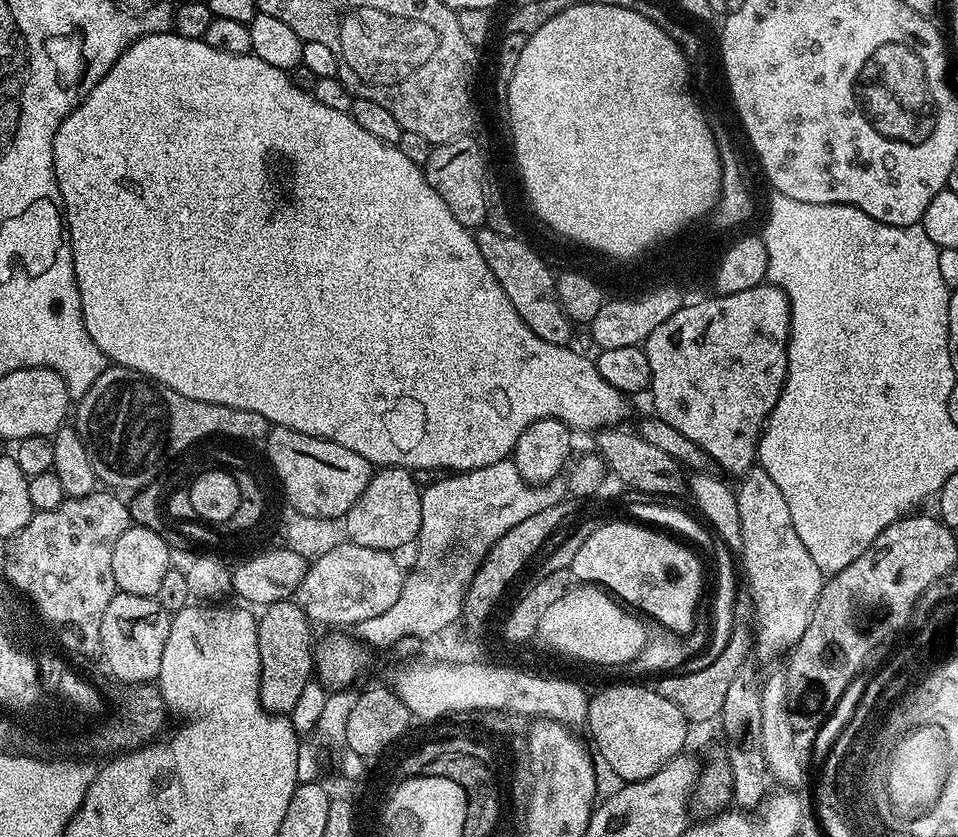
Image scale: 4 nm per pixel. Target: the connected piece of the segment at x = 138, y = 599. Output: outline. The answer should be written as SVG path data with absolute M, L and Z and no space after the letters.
M117 591L116 597L110 602L110 606L106 606L106 614L102 614L102 634L100 635L100 651L98 653L99 659L104 659L104 668L113 676L113 681L119 682L121 685L155 681L160 674L162 650L166 650L166 638L170 638L171 625L172 616L159 604L154 596L143 596L142 594L130 594L129 592Z

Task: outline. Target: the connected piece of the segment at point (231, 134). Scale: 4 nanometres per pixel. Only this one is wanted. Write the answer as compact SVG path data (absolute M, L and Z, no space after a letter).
M171 31L171 32L155 32L155 33L154 33L154 34L150 34L150 35L149 35L149 36L139 36L139 38L138 38L138 39L137 39L137 40L135 40L135 42L133 42L133 43L132 43L132 44L130 44L130 45L128 45L128 48L127 48L127 49L126 49L126 50L125 50L125 51L124 51L124 52L123 52L123 53L122 53L122 54L121 54L121 55L120 55L120 57L119 57L119 58L118 58L118 62L114 62L114 66L110 66L110 70L109 70L109 71L108 71L108 72L107 72L107 74L106 74L106 75L104 75L104 77L103 77L103 78L102 78L102 79L100 79L100 81L98 81L98 83L96 83L96 84L95 84L95 85L94 85L94 87L93 87L93 88L91 88L91 90L89 90L89 91L88 91L88 93L87 93L87 94L86 94L86 95L85 95L85 96L84 96L84 97L83 97L83 99L81 99L81 101L80 101L80 103L79 103L79 104L77 104L77 105L76 105L76 107L75 107L75 108L73 108L73 109L72 109L72 113L70 113L70 115L68 115L68 117L66 117L66 119L64 119L64 121L63 121L63 122L61 122L61 124L60 124L60 125L59 125L59 126L58 126L58 130L57 130L57 131L56 131L56 133L55 133L55 134L54 134L54 174L55 174L55 175L56 175L56 181L57 181L57 182L58 182L58 190L59 190L59 191L60 191L60 197L61 197L61 198L62 198L62 202L63 202L63 203L64 203L64 218L65 218L65 221L66 221L66 227L67 227L67 230L68 230L68 241L70 241L70 242L71 242L71 244L72 244L72 257L73 257L73 258L74 258L74 278L75 278L75 279L76 279L76 281L77 281L77 282L78 282L78 290L79 290L79 291L80 291L80 309L81 309L81 310L82 310L82 318L83 318L83 319L84 319L84 321L85 321L85 322L86 322L86 334L90 334L90 338L94 338L94 342L95 342L95 343L96 343L96 345L97 345L97 346L98 346L98 350L102 350L102 354L103 354L103 355L104 355L104 356L107 356L107 357L108 357L108 359L109 359L109 361L111 361L111 363L112 363L112 364L113 364L113 365L116 365L116 366L119 366L119 367L121 367L121 368L129 368L129 369L130 369L130 370L134 370L134 371L135 371L135 372L141 372L141 373L142 373L142 374L143 374L143 375L144 375L144 377L146 377L146 378L147 378L147 379L149 379L149 380L151 380L151 381L153 381L153 382L155 382L155 383L157 383L157 384L165 384L165 385L166 385L166 387L167 387L167 388L169 388L169 389L170 389L170 390L174 390L174 391L175 391L175 392L177 392L177 393L178 393L178 394L182 394L182 395L183 395L183 396L185 396L185 397L186 397L186 398L194 398L194 399L195 399L195 400L197 400L197 401L198 401L198 402L214 402L214 403L215 403L215 404L217 404L217 405L218 405L218 406L234 406L234 407L235 407L235 408L241 408L241 409L242 409L242 410L254 410L254 414L262 414L262 418L266 418L266 419L267 419L267 420L268 420L268 422L269 422L269 425L272 425L272 426L275 426L275 427L278 427L278 428L289 428L289 429L290 429L290 430L298 430L298 431L299 431L299 432L301 432L301 433L302 433L302 434L306 434L306 435L307 435L307 436L321 436L321 438L322 438L322 439L323 439L323 440L329 440L329 441L330 441L330 442L338 442L338 446L346 446L346 450L354 450L354 454L362 454L362 458L366 458L366 459L367 459L367 460L368 460L368 463L369 463L369 464L371 464L371 465L373 465L373 466L383 466L383 467L386 467L386 468L406 468L406 469L409 469L409 470L413 470L413 469L416 469L416 468L433 468L433 469L435 469L435 470L442 470L442 468L448 468L448 469L444 469L444 470L447 470L447 471L448 471L448 472L449 472L449 473L460 473L460 472L470 472L470 471L472 471L472 470L474 470L474 469L475 469L475 468L478 468L478 467L484 467L484 466L490 466L490 464L491 464L491 463L494 463L494 462L498 462L498 461L499 461L499 460L507 460L507 459L509 459L509 457L511 457L511 456L512 456L512 455L513 455L513 452L514 452L514 449L515 449L515 446L516 446L516 443L517 443L517 442L518 442L518 438L519 438L519 437L520 437L520 436L521 436L521 434L523 434L523 432L524 432L524 431L525 431L525 430L527 430L527 429L528 429L528 427L530 427L530 426L531 426L531 425L532 425L532 423L533 423L533 422L534 422L534 421L535 421L535 420L544 420L544 419L554 419L554 420L560 420L560 421L561 421L561 422L563 422L563 424L566 424L566 425L568 425L568 427L569 427L569 428L571 428L571 429L573 429L573 430L575 430L575 431L576 431L576 432L577 432L577 433L580 433L580 432L590 432L590 434L592 434L592 433L595 433L595 432L596 432L596 431L597 431L597 430L601 430L601 429L605 429L605 428L610 428L610 427L613 427L613 426L620 426L620 425L623 425L623 424L624 424L624 423L625 423L625 422L623 422L623 420L624 420L624 419L626 419L626 418L627 418L627 416L628 416L628 400L629 400L629 397L628 397L628 396L627 396L627 395L625 395L625 393L623 393L623 392L619 392L619 391L618 391L618 390L614 390L614 386L610 386L610 382L606 382L606 378L602 378L602 374L598 374L598 370L597 370L597 369L596 369L596 365L595 365L595 363L593 363L593 361L592 361L592 360L591 360L591 359L589 359L589 357L588 357L588 360L587 360L587 358L586 358L586 357L584 357L584 356L583 356L583 354L582 354L582 353L580 353L580 352L575 352L575 350L574 350L574 349L572 349L572 346L565 346L565 345L563 345L563 344L551 344L551 343L550 343L550 342L546 342L546 341L545 341L545 340L543 340L543 339L542 339L542 338L538 338L538 337L537 337L537 336L536 336L536 335L535 335L535 334L534 334L534 330L530 330L530 326L526 326L526 322L522 322L522 318L521 318L521 317L520 317L520 315L519 315L519 314L518 314L518 310L514 310L514 306L510 306L510 298L506 298L506 290L502 290L502 286L498 286L498 278L494 278L494 274L490 274L490 266L486 266L486 258L482 258L482 250L478 250L478 246L477 246L477 245L476 245L476 237L475 237L475 235L473 235L473 233L472 233L472 232L471 232L471 231L469 231L469 229L467 229L467 228L464 228L464 227L463 227L463 226L462 226L462 225L460 225L460 224L459 224L459 223L458 223L458 221L457 221L457 219L455 219L455 218L454 218L454 215L453 215L453 214L450 214L450 210L448 210L448 209L447 209L447 206L446 206L446 204L445 204L445 202L442 202L442 198L440 198L440 197L439 197L439 196L438 196L438 194L436 194L436 193L435 193L435 190L433 190L433 189L432 189L432 188L431 188L431 186L430 186L430 182L426 182L426 181L425 181L425 180L424 180L424 169L423 169L423 167L421 167L421 165L418 165L418 164L415 164L415 163L414 163L414 162L410 162L410 158L406 158L406 154L402 154L402 150L401 150L401 149L400 149L400 148L399 148L399 147L398 147L398 146L397 146L397 145L395 145L395 144L383 144L383 143L382 143L382 142L378 142L378 138L373 138L373 136L371 136L371 134L370 134L370 133L369 133L369 132L368 132L368 131L367 131L367 130L362 130L362 126L358 126L358 122L354 122L354 118L353 118L353 117L352 117L352 116L351 116L351 115L350 115L350 114L349 114L349 113L347 113L347 112L343 112L343 111L342 111L342 110L333 110L333 109L331 109L331 108L328 108L328 107L326 107L326 106L322 106L322 102L318 102L318 98L314 98L314 97L313 97L313 96L312 96L312 94L311 94L311 92L307 92L307 91L306 91L306 90L302 90L302 89L301 89L301 88L299 88L299 87L298 87L298 85L297 85L297 84L295 84L295 83L294 83L294 82L293 82L293 81L292 81L292 78L291 78L291 75L289 75L289 73L288 73L288 72L287 72L287 71L285 71L285 69L282 69L282 68L275 68L275 67L274 67L274 66L270 66L270 62L262 62L262 58L258 58L258 57L257 57L257 56L253 56L253 55L251 55L251 54L249 54L249 55L247 55L247 56L235 56L235 55L234 55L234 54L222 54L222 50L214 50L214 49L213 49L213 48L211 48L211 47L210 47L210 46L206 46L206 45L205 45L205 44L204 44L204 41L203 41L203 40L191 40L191 39L190 39L190 38L182 38L182 37L181 37L181 36L177 36L177 35L176 35L176 33L175 33L175 31Z

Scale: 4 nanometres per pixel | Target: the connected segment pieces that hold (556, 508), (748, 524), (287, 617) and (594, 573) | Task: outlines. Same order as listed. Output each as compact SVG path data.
M565 498L560 503L537 512L510 528L502 538L493 544L477 568L473 580L468 583L463 600L461 623L466 636L481 635L481 630L492 610L499 602L510 582L523 570L524 566L537 554L554 530L570 517L578 508L579 501Z
M756 466L739 484L735 494L744 545L738 550L738 556L740 560L744 559L748 592L752 595L752 608L756 611L754 652L768 660L775 652L782 654L792 649L802 634L806 634L806 626L810 624L826 576L818 562L810 558L810 550L802 546L802 538L798 538L798 530L794 530L794 522L790 518L790 506L786 506L786 498L782 498L782 490L778 490L774 478Z
M295 599L274 602L259 613L258 654L260 655L260 701L269 714L288 714L298 734L310 734L327 697L327 691L314 676L314 631L311 621Z
M621 519L613 524L601 523L583 542L574 555L571 575L587 585L599 586L629 609L645 612L649 621L674 632L689 633L698 623L696 607L704 584L700 560L692 553L695 551L655 527Z

